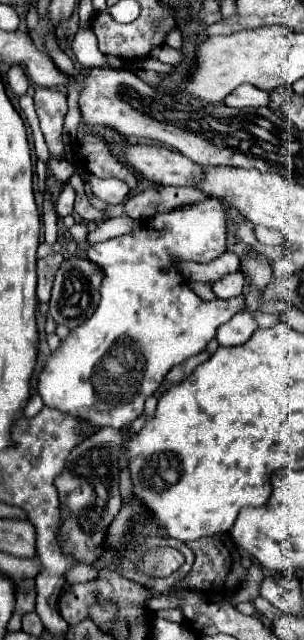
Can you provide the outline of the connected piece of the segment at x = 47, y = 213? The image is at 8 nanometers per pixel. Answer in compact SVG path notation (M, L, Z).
M45 193L45 205L43 205L43 225L45 225L45 243L53 245L57 239L57 213L49 205L51 195Z

